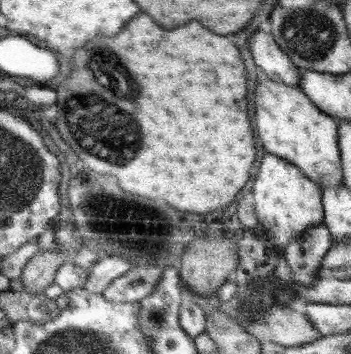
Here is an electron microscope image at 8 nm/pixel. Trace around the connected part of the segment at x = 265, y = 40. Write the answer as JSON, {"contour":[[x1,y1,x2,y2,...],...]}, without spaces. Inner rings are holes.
{"contour":[[267,28,258,30,250,38,254,62,274,82,285,82,288,86,299,87,302,70,299,69,280,49]]}

